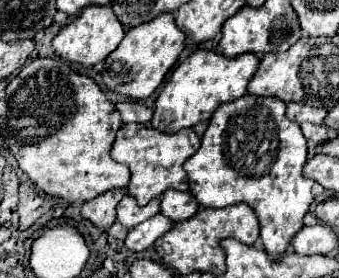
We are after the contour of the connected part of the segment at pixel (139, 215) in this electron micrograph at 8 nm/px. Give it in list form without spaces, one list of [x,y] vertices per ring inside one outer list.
[[[124,195],[122,201],[118,203],[118,221],[120,221],[124,227],[132,229],[132,227],[136,227],[138,223],[142,223],[142,221],[150,219],[152,215],[156,215],[158,211],[160,211],[160,199],[158,199],[158,197],[152,199],[148,205],[140,207],[134,197]]]

